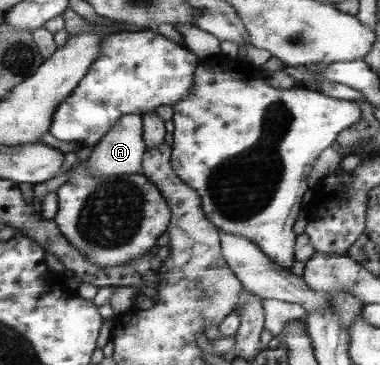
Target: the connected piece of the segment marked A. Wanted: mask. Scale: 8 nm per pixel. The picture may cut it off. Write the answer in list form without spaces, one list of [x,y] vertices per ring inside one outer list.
[[[122,115],[113,128],[96,141],[86,161],[90,175],[140,173],[141,159],[146,148],[141,116]]]

